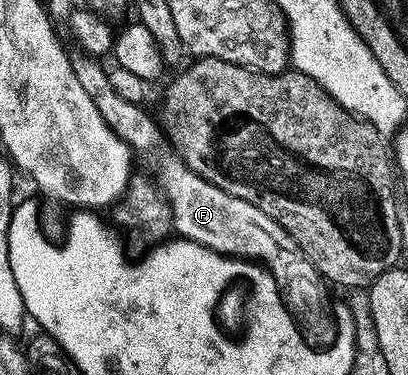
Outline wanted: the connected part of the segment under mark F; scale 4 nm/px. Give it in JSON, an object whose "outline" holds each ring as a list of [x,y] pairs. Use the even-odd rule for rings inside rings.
{"outline":[[[77,53],[72,56],[72,60],[73,72],[75,77],[79,77],[79,85],[83,85],[87,97],[95,101],[103,121],[107,121],[110,129],[131,148],[138,160],[141,158],[145,162],[144,170],[156,180],[165,194],[173,214],[173,230],[180,238],[218,251],[221,255],[231,255],[234,259],[260,261],[265,270],[273,274],[284,294],[291,297],[311,300],[326,292],[326,284],[305,255],[296,249],[290,250],[290,255],[285,255],[285,247],[292,248],[294,242],[274,219],[267,217],[267,213],[263,213],[261,209],[255,209],[251,201],[243,201],[243,197],[223,193],[223,189],[211,185],[211,181],[207,181],[202,175],[196,175],[173,150],[160,122],[154,116],[152,119],[144,111],[144,106],[123,101],[123,97],[115,93],[108,70],[104,66],[101,68],[94,56]],[[158,147],[164,151],[153,154]]]}

